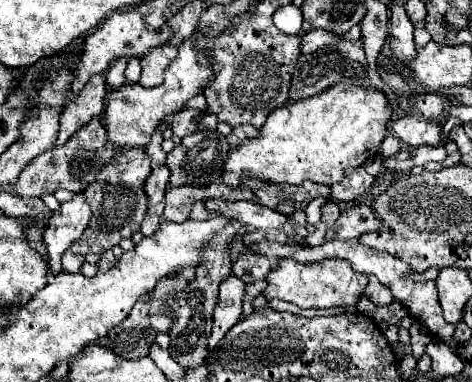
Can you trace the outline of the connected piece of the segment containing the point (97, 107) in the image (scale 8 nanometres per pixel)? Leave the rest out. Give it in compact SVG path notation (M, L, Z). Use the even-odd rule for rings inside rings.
M92 75L86 87L80 91L78 99L70 103L60 115L60 131L54 147L64 145L72 133L84 127L92 117L104 113L104 99L106 99L106 79L104 75Z

